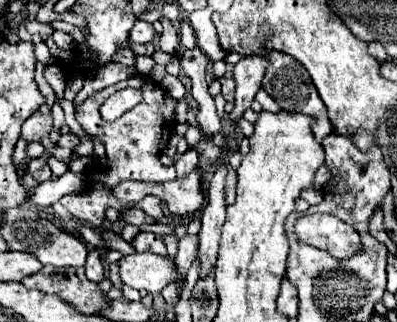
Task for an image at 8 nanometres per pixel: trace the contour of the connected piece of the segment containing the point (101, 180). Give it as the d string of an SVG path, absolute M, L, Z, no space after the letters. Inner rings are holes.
M136 75L130 77L122 83L116 83L112 87L102 89L100 93L88 97L80 107L76 107L76 121L84 127L86 133L96 135L104 145L106 145L106 155L108 155L108 167L99 170L93 163L92 167L86 171L84 189L77 194L68 194L60 199L60 203L80 221L100 227L106 219L104 211L108 207L114 207L118 211L124 211L126 205L118 205L118 199L112 195L112 187L116 187L120 181L144 181L144 183L164 183L164 181L174 181L176 171L160 163L160 151L166 147L170 135L174 133L174 99L160 87L156 85L150 77L146 75ZM124 87L140 87L142 89L142 103L138 103L134 109L126 111L122 117L116 121L108 123L100 115L100 105L104 103L106 97L112 93L124 89Z

